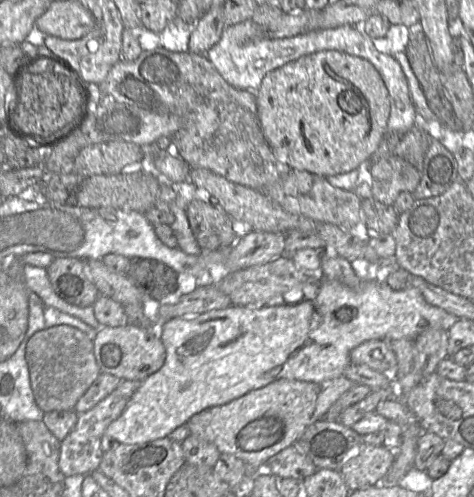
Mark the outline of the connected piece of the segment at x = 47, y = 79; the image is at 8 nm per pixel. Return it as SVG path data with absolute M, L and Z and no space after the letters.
M42 59L28 67L19 83L13 123L36 141L48 141L68 130L82 110L83 98L74 76L61 65Z

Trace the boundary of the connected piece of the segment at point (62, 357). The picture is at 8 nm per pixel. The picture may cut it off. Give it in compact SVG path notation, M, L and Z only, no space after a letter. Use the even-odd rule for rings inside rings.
M57 325L34 333L25 358L34 399L46 412L74 410L75 405L100 374L93 340L77 328Z

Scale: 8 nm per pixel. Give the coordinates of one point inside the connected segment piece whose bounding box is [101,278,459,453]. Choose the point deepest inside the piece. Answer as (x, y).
(212, 358)

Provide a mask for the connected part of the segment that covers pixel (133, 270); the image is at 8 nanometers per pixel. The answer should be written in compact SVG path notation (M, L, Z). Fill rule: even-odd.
M130 258L126 276L145 297L165 302L177 289L178 273L153 259Z

